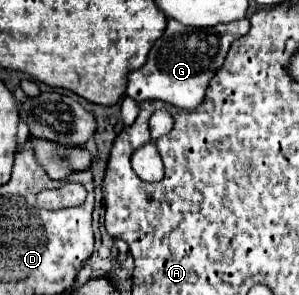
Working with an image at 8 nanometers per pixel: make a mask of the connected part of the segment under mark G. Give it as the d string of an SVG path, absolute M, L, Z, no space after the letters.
M169 19L165 33L155 41L153 49L149 51L147 63L129 75L127 95L135 103L159 99L181 111L195 111L203 103L209 81L213 79L217 69L221 69L231 43L237 37L245 35L247 31L249 31L249 19L233 21L227 25L221 23L217 27L207 29L187 27L181 25L179 21Z

